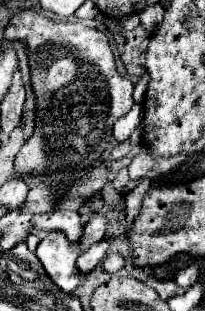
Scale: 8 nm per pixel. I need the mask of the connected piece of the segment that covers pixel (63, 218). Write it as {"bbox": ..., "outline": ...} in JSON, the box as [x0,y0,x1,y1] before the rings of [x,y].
{"bbox":[32,208,84,242],"outline":[[[56,208],[52,212],[44,212],[44,214],[36,214],[32,218],[32,224],[36,230],[60,230],[64,232],[72,242],[80,239],[84,226],[80,220],[78,210],[64,210],[64,208]]]}

